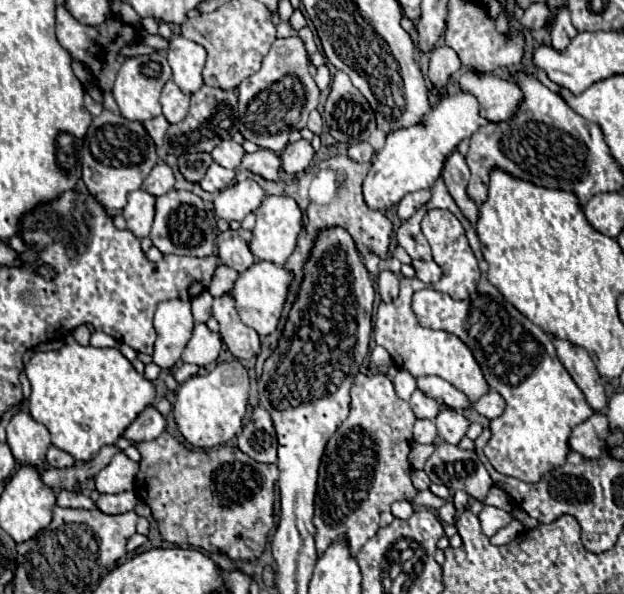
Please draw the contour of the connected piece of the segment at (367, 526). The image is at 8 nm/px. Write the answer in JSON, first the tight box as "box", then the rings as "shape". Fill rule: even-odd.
{"box":[313,373,417,555],"shape":[[[359,373],[353,379],[351,413],[329,439],[319,467],[313,517],[319,555],[341,533],[349,535],[349,549],[357,555],[363,543],[379,531],[381,511],[389,511],[391,503],[399,499],[415,499],[417,491],[411,485],[411,467],[407,463],[415,419],[409,403],[397,397],[393,383],[383,373],[371,377]]]}

